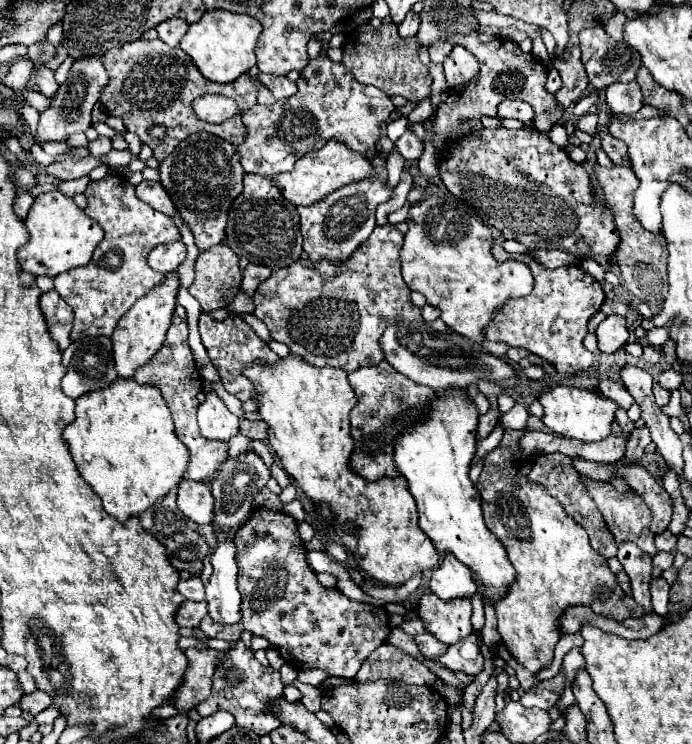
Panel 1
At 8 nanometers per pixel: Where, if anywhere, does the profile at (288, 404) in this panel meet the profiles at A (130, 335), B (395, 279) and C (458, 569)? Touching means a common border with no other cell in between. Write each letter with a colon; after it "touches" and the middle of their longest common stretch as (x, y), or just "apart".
A: apart
B: touches (316, 365)
C: touches (438, 563)

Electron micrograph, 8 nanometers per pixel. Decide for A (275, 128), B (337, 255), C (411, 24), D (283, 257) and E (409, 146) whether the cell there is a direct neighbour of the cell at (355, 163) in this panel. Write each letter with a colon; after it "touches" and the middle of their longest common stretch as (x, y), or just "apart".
A: touches (319, 148)
B: touches (345, 185)
C: apart
D: touches (283, 194)
E: apart

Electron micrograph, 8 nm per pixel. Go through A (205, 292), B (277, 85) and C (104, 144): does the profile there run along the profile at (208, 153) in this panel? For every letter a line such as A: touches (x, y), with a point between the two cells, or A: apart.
A: touches (211, 246)
B: apart
C: apart

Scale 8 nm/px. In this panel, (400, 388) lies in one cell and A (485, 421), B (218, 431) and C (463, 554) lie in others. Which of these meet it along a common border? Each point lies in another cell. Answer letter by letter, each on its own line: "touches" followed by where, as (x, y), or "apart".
A: apart
B: apart
C: touches (409, 427)

